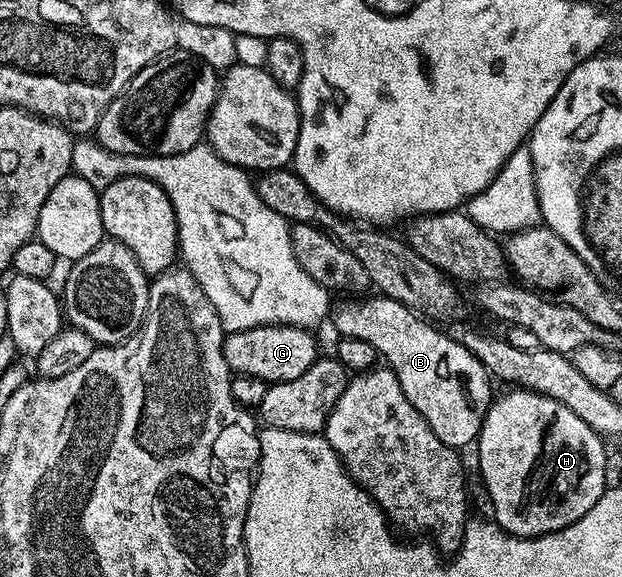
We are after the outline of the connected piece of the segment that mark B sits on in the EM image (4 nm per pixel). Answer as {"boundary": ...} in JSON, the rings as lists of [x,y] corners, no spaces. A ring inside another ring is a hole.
{"boundary":[[[371,294],[367,297],[341,298],[330,309],[329,322],[332,322],[337,334],[344,338],[353,338],[367,342],[384,363],[390,367],[399,378],[403,394],[411,402],[411,406],[424,416],[424,420],[434,430],[435,436],[444,445],[458,450],[469,447],[476,441],[481,432],[482,422],[493,401],[491,377],[481,362],[465,346],[455,342],[446,331],[435,327],[428,319],[421,317],[412,308],[399,303],[389,296]]]}

